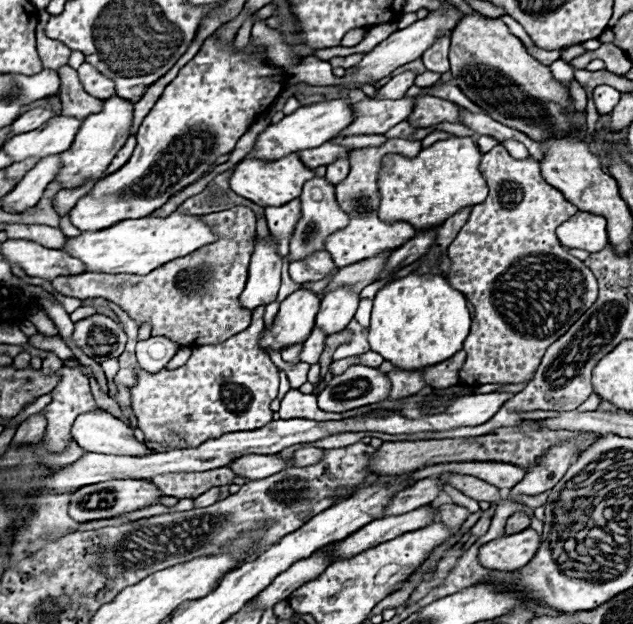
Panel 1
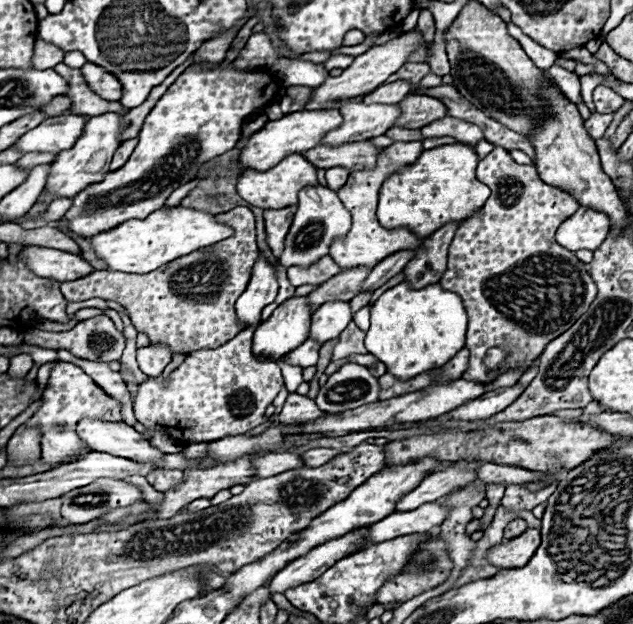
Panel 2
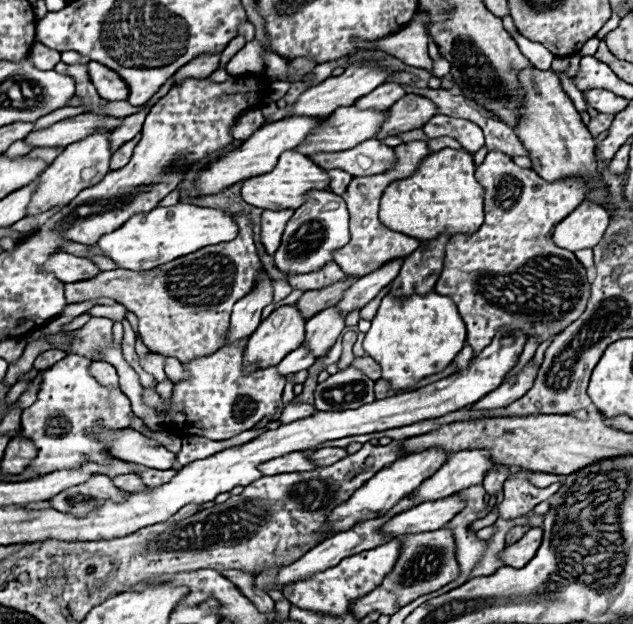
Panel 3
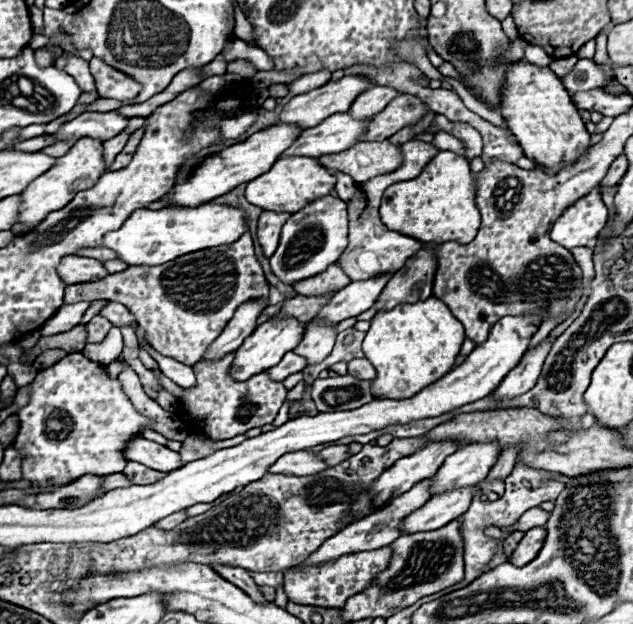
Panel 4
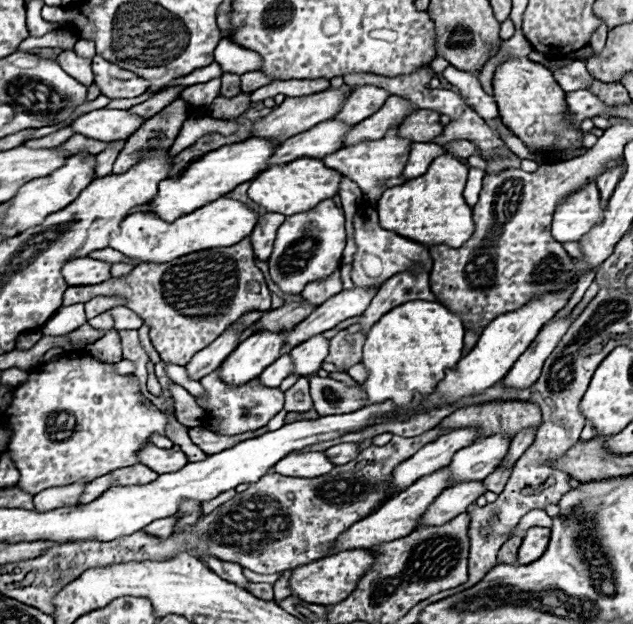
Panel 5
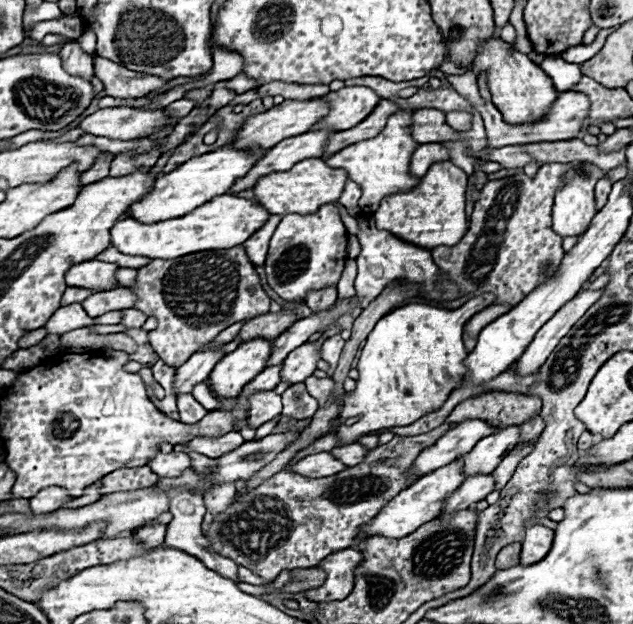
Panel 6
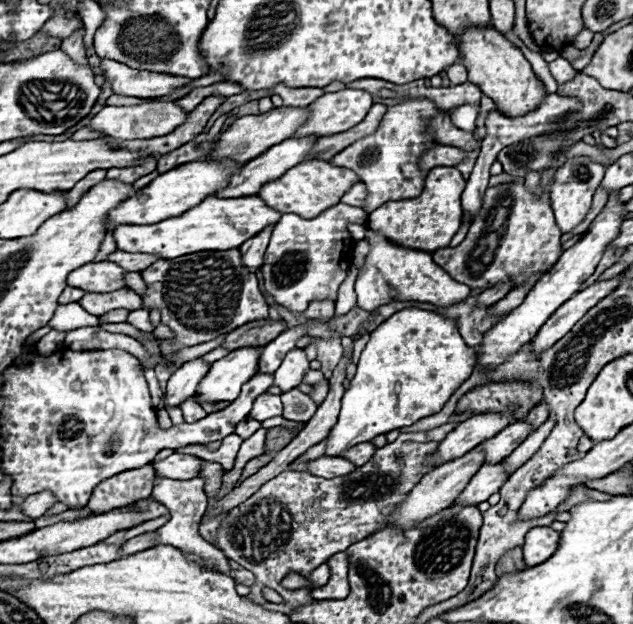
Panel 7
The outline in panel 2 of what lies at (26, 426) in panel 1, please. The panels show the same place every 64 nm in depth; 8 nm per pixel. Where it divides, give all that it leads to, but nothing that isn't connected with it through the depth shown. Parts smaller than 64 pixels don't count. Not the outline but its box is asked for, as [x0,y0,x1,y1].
[6,426,40,464]

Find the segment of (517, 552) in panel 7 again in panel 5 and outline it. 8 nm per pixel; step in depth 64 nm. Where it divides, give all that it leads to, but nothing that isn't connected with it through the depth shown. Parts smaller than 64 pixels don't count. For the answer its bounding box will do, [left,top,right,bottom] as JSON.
[498,536,522,564]

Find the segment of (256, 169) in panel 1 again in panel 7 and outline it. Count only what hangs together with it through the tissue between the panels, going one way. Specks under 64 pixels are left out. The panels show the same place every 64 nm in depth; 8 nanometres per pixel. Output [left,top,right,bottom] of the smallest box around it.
[258,160,358,218]

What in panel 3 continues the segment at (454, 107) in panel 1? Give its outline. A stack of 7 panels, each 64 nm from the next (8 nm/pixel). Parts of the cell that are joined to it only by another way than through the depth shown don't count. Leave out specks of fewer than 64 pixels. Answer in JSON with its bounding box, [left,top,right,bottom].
[376,94,438,140]

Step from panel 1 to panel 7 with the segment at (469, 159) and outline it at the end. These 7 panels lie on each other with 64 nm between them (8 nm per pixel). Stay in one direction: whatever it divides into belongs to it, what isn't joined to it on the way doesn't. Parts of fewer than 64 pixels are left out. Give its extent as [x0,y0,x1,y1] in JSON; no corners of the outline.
[368,166,466,252]

